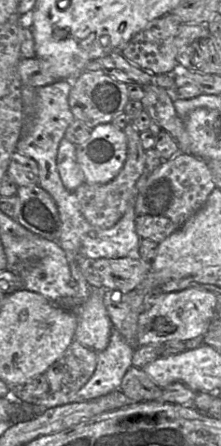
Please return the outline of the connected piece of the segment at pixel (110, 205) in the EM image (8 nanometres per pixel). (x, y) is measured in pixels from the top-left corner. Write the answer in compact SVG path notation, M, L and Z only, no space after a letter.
M132 122L128 123L123 131L127 137L127 157L115 178L104 184L84 182L73 191L82 215L95 227L110 228L119 221L134 194L138 179L145 171L145 150L140 141L140 133L134 128Z

